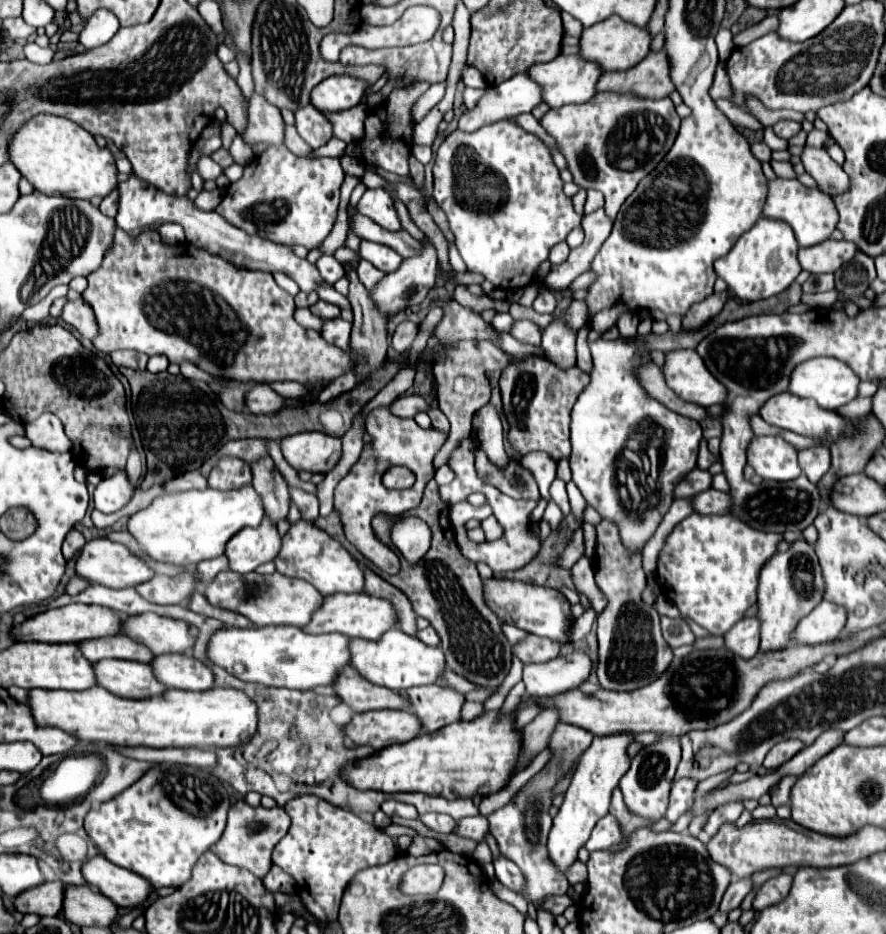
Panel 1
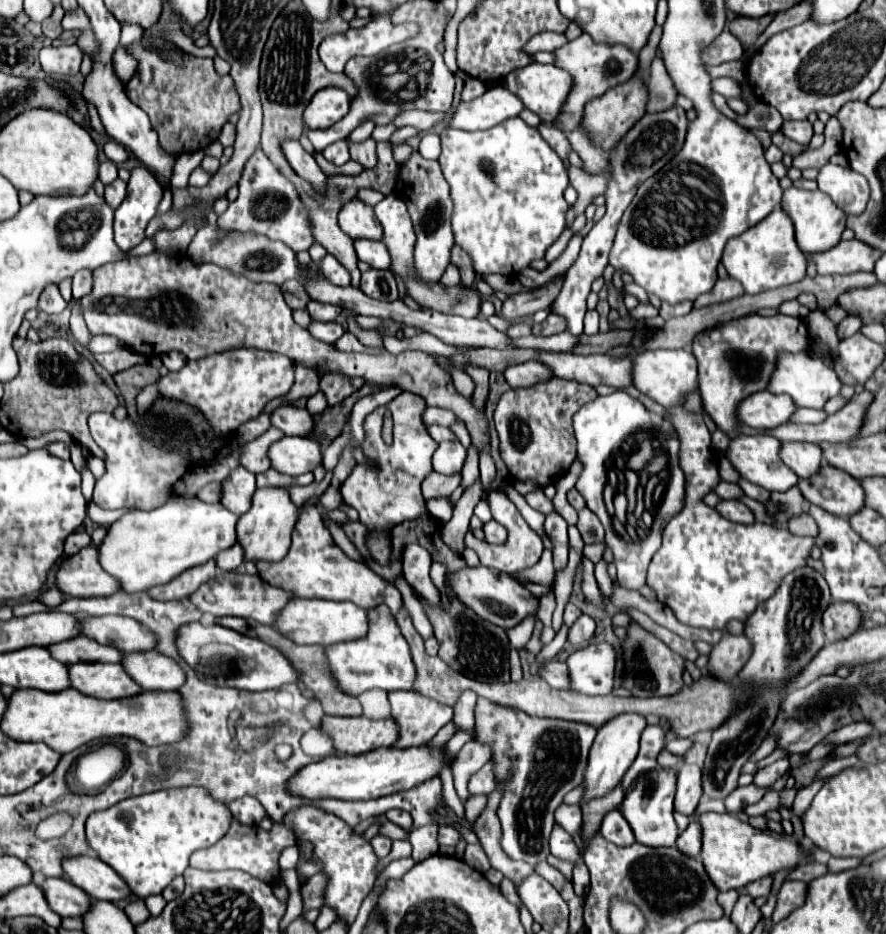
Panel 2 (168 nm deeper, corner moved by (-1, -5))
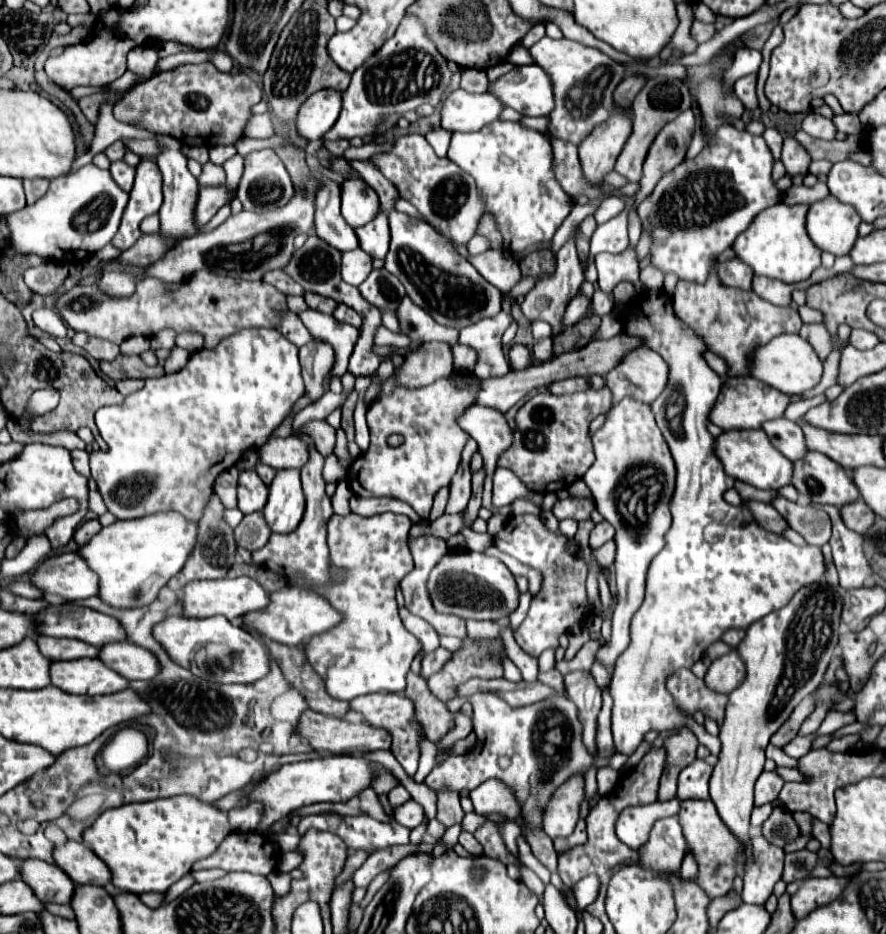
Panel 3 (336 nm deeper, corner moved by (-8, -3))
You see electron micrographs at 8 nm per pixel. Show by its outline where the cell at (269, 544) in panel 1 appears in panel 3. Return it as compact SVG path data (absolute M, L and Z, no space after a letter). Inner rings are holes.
M278 470L270 484L268 502L262 510L274 534L290 534L304 514L304 494L298 470Z

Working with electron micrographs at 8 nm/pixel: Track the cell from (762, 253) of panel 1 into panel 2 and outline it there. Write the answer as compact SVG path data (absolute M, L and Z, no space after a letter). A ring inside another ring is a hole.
M779 206L759 224L727 242L721 262L731 278L739 280L747 294L759 294L771 288L781 288L805 278L807 258L799 250L793 234L793 222Z

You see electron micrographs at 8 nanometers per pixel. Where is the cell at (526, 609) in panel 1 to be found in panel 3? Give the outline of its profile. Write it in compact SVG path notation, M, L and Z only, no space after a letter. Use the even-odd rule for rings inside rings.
M448 552L428 578L432 604L438 612L456 614L464 620L500 620L508 618L520 600L514 574L498 560L480 552Z

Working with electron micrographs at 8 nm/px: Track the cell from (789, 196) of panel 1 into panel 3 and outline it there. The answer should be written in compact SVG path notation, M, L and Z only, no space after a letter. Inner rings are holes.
M826 196L808 208L806 230L810 240L824 252L846 256L858 238L860 216L852 206Z

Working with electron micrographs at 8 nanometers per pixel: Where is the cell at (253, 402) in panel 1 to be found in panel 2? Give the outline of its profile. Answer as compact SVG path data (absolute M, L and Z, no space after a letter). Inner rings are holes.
M281 406L273 412L271 418L273 426L285 432L285 436L301 436L301 438L311 438L315 420L305 408L291 408L291 406Z

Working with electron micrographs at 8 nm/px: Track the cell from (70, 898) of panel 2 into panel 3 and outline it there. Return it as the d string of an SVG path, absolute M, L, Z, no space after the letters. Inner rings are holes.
M26 860L20 868L20 878L34 894L48 904L70 904L76 884L58 866L42 860Z

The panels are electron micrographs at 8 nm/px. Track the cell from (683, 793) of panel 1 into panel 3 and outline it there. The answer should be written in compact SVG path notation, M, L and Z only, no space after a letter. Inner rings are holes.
M694 760L680 772L678 798L680 800L708 800L708 780L712 766L704 760Z

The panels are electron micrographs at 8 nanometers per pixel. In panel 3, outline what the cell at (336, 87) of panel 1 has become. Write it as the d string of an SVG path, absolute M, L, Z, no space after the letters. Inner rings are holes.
M324 88L322 92L316 92L302 104L296 120L298 134L306 140L318 140L322 138L338 120L342 110L342 92L334 92L332 88Z

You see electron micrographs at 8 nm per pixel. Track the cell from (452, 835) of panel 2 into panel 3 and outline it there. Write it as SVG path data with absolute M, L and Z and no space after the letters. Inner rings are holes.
M462 832L460 838L458 838L458 842L460 842L468 852L472 852L472 854L482 854L482 846L476 842L476 838L474 838L470 832Z

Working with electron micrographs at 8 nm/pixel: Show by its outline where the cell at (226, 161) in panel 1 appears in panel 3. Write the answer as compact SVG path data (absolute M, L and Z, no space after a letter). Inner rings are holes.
M206 162L202 166L202 174L198 176L198 182L204 184L204 186L218 186L226 180L224 176L224 168L218 166L218 164L212 164L212 162Z

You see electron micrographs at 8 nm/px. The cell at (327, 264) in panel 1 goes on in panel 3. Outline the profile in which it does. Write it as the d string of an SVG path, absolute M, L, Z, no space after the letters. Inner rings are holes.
M360 248L342 252L342 280L344 282L352 286L360 286L370 272L372 272L372 258L366 256L366 252L362 252Z

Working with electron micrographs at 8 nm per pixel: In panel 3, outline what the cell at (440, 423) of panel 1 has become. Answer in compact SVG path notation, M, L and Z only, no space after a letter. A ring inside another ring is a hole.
M460 462L458 472L454 474L454 480L450 482L450 500L446 506L446 514L464 512L466 504L470 500L470 462Z

